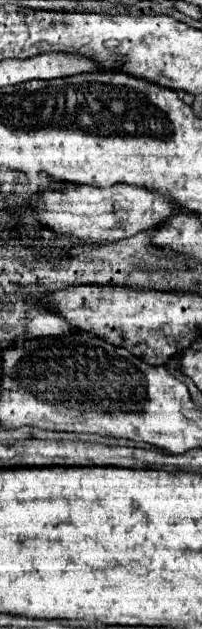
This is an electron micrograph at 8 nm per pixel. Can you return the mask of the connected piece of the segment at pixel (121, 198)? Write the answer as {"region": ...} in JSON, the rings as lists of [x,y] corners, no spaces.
{"region":[[[68,185],[62,189],[50,187],[34,199],[36,223],[58,235],[70,235],[84,243],[104,245],[128,239],[140,231],[152,229],[156,223],[166,219],[176,211],[176,205],[166,197],[156,195],[144,187],[136,185],[114,185],[114,187],[90,187],[90,185]]]}

